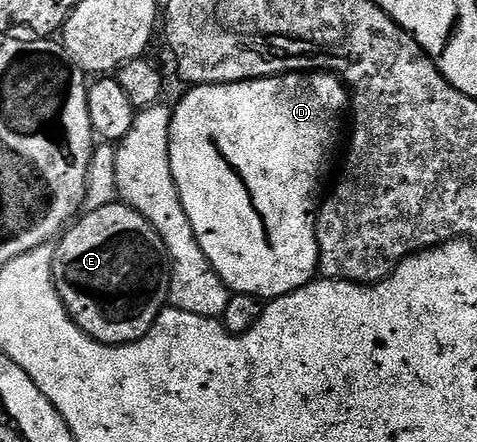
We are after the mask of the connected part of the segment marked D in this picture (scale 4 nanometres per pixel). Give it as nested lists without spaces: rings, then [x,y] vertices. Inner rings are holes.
[[[302,71],[300,73],[282,73],[276,77],[260,77],[254,81],[236,81],[226,85],[194,85],[190,93],[173,109],[173,122],[169,136],[171,151],[171,171],[179,187],[179,199],[183,199],[183,211],[195,227],[195,239],[203,247],[203,255],[215,267],[221,280],[233,293],[246,293],[262,299],[282,297],[299,287],[309,284],[318,276],[317,263],[317,210],[319,196],[317,188],[321,185],[321,176],[337,149],[337,140],[341,137],[341,116],[346,116],[350,108],[349,91],[344,81],[336,73],[324,71]]]

